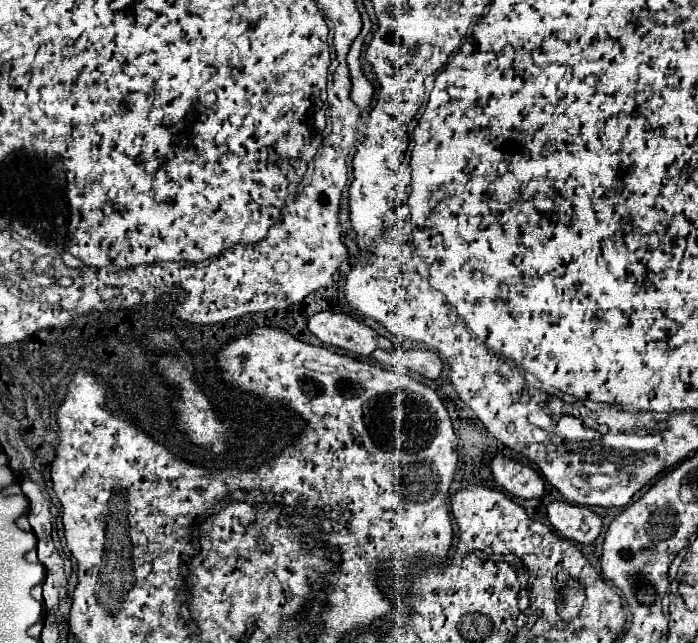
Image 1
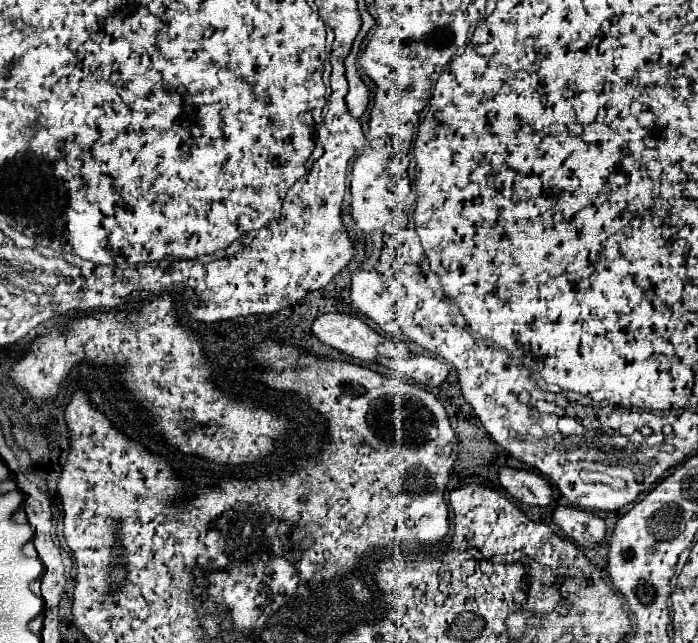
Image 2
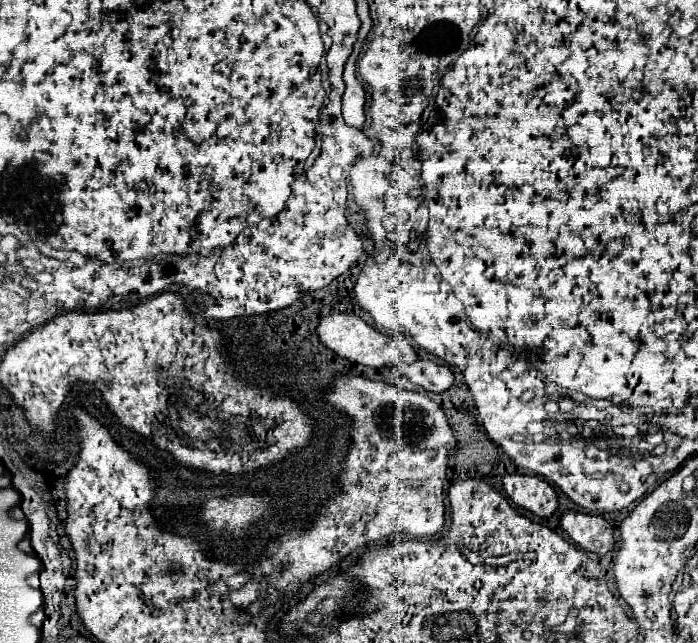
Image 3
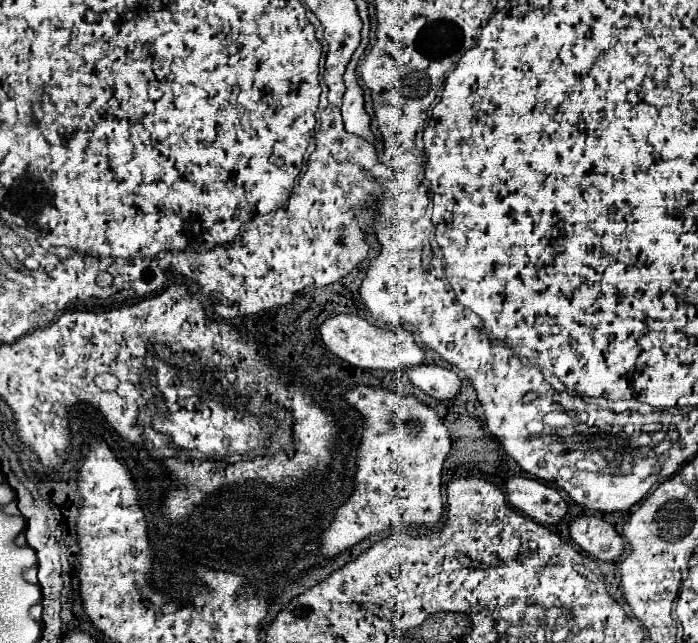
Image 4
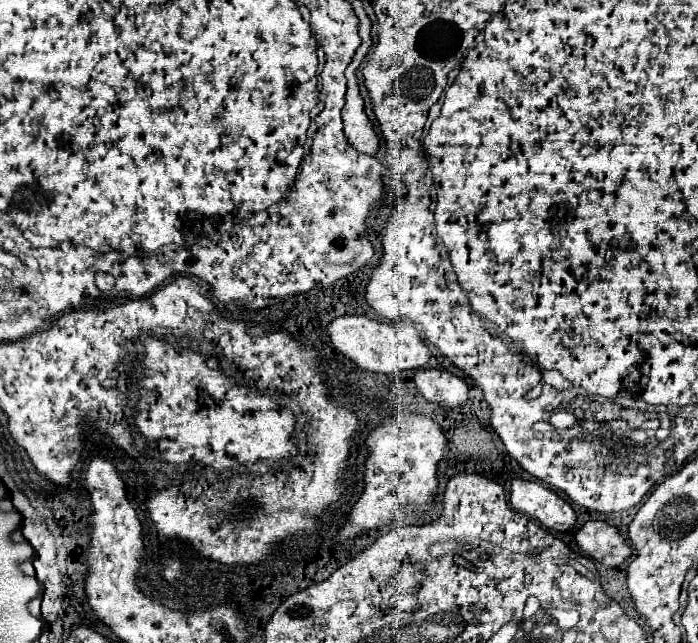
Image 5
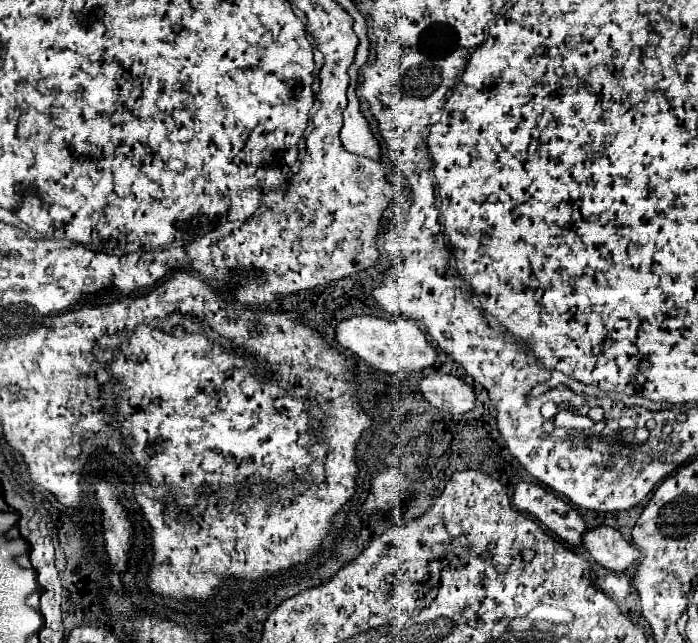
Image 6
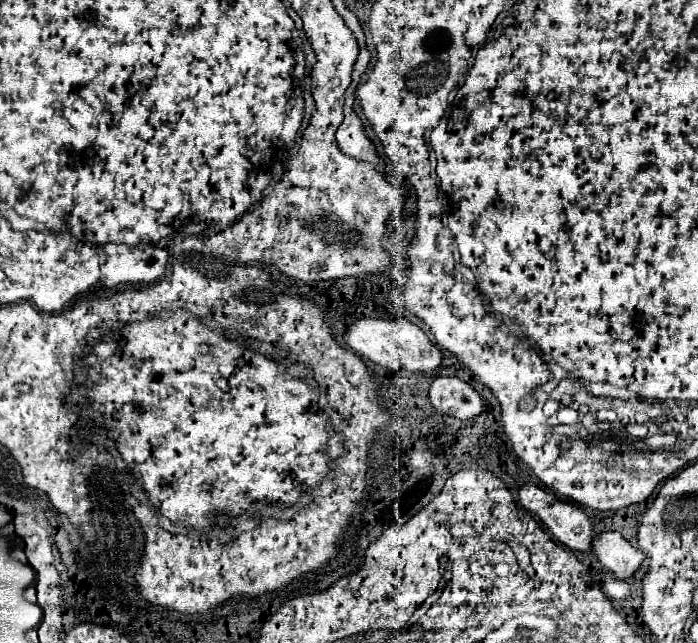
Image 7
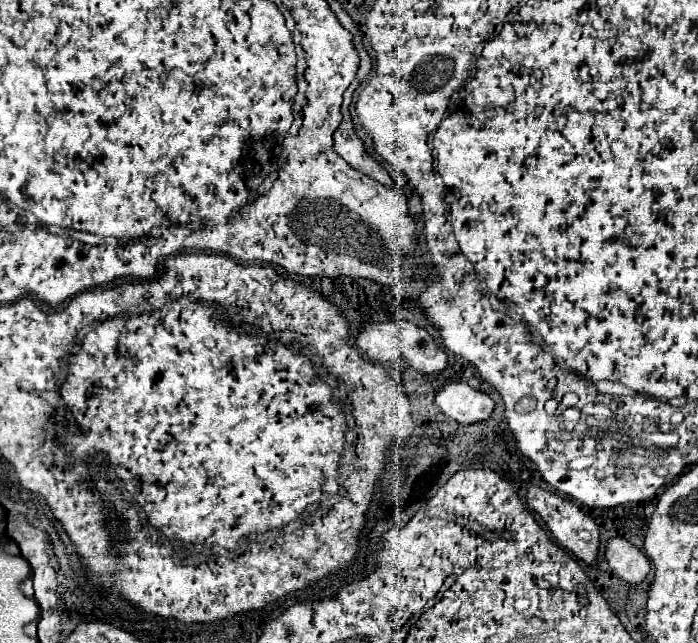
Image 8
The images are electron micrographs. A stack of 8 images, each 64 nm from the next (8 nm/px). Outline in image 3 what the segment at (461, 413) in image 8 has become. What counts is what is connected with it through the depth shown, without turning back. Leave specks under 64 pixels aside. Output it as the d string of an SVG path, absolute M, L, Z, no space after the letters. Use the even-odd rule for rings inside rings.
M416 360L412 364L396 364L392 368L396 368L398 374L412 380L412 384L418 384L424 390L432 390L432 392L448 390L454 380L452 370L448 366L436 364L432 360Z

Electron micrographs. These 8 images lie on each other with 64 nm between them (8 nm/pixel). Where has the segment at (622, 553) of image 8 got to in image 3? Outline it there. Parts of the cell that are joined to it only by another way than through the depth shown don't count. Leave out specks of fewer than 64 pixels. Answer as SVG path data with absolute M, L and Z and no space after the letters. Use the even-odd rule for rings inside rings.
M566 510L560 516L560 524L562 524L562 530L566 530L568 536L586 552L604 556L614 550L612 526L602 516Z

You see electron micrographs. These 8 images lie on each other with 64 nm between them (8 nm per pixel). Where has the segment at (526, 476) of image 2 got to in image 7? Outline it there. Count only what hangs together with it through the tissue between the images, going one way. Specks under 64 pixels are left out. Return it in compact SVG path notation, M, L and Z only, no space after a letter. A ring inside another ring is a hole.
M524 484L518 492L518 504L536 514L550 532L570 550L588 552L592 540L592 524L588 516L572 502L560 500L540 486Z

